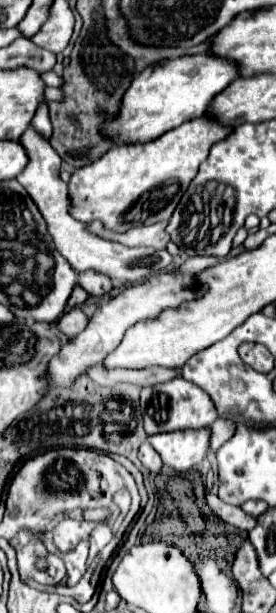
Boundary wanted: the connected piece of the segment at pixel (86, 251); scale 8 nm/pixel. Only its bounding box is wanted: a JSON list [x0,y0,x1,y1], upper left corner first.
[18,124,172,282]

